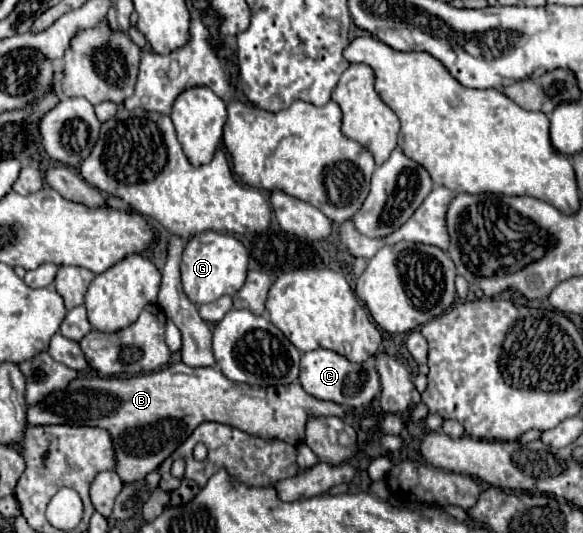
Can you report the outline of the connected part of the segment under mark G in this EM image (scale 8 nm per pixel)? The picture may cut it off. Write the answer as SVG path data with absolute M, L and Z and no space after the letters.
M214 230L194 234L186 242L186 248L182 254L182 264L180 264L184 292L194 304L214 302L224 294L234 296L234 292L238 292L238 288L242 288L242 284L246 280L246 264L248 264L246 248L234 236L220 234Z

